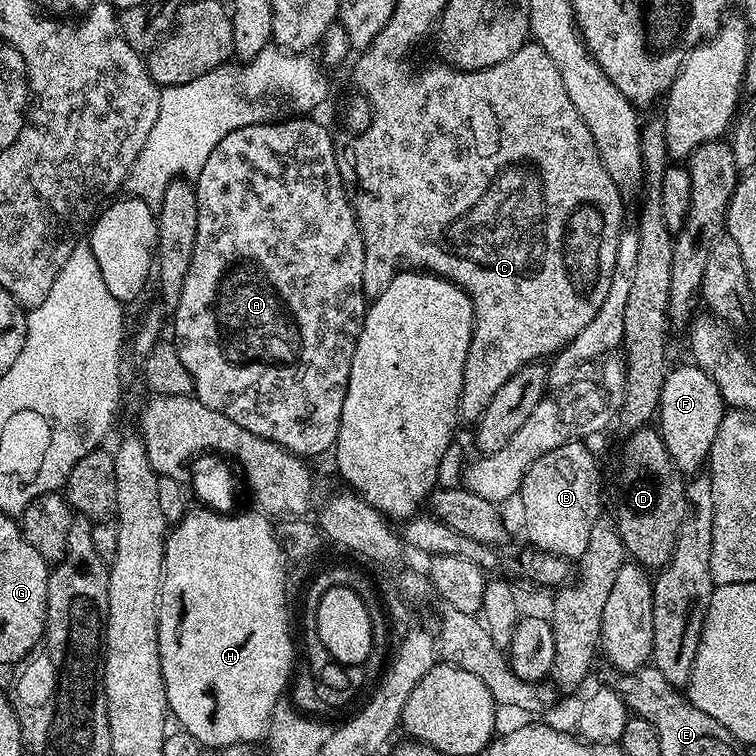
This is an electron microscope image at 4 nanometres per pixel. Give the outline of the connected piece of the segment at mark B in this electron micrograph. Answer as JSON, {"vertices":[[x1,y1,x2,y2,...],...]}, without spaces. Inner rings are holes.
{"vertices":[[584,442,568,443,543,454,530,466,518,493,520,512,524,515,524,532,528,535,527,543,541,552,562,556,569,562,579,561,586,552,590,530,593,529,595,520,602,515,600,468,586,445,588,444]]}

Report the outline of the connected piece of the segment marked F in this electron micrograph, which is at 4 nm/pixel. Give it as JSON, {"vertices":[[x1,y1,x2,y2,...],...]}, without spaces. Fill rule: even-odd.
{"vertices":[[685,362,681,368,673,367,667,373,660,398,658,431,681,474,696,474,705,467,710,446,714,446,714,434,718,434,718,426,722,426,725,411,726,405,714,378,695,364]]}

